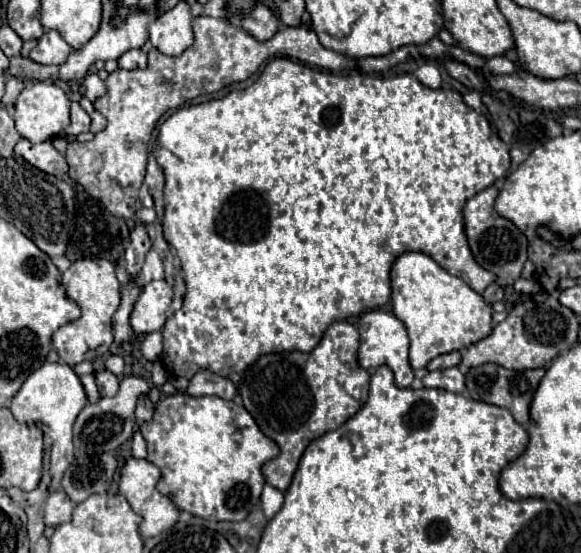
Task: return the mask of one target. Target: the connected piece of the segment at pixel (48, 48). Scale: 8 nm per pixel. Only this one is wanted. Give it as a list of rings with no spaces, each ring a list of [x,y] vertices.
[[[45,31],[39,43],[31,49],[29,57],[41,65],[61,65],[67,61],[71,51],[73,49],[63,41],[57,31]]]

